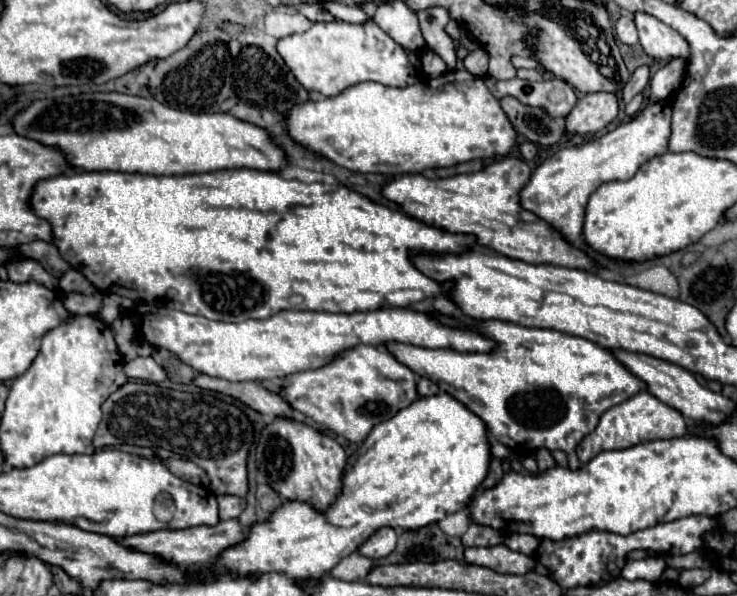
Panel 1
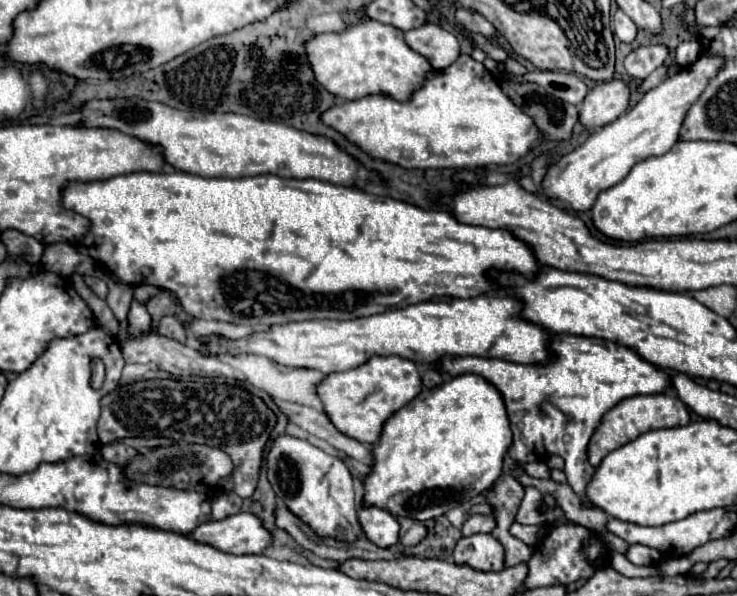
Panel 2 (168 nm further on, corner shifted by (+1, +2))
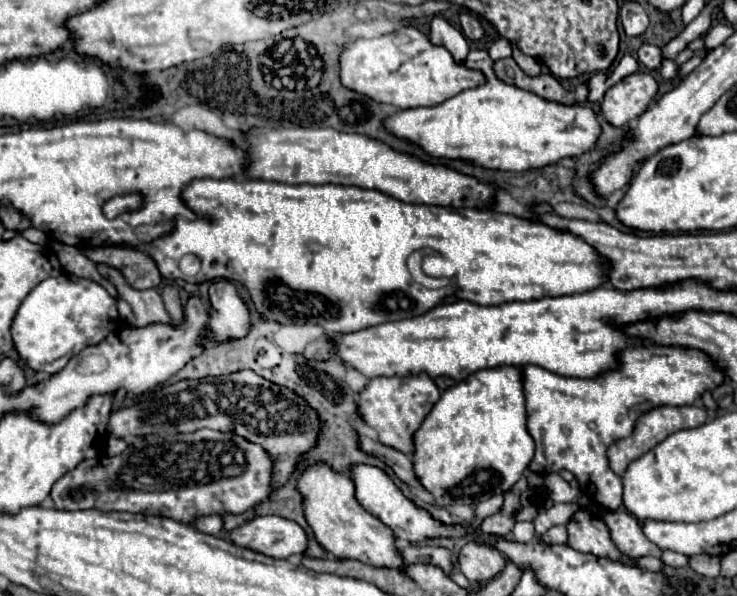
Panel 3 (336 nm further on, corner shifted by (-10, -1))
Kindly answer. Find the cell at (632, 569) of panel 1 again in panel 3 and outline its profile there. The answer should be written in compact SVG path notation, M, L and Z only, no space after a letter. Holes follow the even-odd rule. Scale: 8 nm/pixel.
M607 512L605 524L607 524L617 548L625 556L629 556L629 558L639 558L639 556L661 558L661 550L643 536L639 520L635 516L631 516L629 512Z

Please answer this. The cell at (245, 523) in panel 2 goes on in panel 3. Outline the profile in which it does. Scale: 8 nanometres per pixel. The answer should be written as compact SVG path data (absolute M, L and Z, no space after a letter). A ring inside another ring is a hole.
M255 516L243 526L227 532L225 540L271 558L289 558L293 554L301 556L307 548L303 528L281 516Z

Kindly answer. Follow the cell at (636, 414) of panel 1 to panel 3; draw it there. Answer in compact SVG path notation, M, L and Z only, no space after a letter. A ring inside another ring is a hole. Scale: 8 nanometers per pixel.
M659 406L659 408L653 408L645 414L641 414L635 422L635 428L631 432L631 436L627 438L621 438L621 440L615 440L609 450L607 450L607 458L609 458L609 468L621 476L627 468L627 464L635 458L639 458L641 454L645 454L647 450L651 450L655 444L659 444L661 440L665 440L669 434L677 432L677 430L683 430L683 428L697 428L701 426L703 422L707 420L707 412L705 408L697 408L697 406Z

